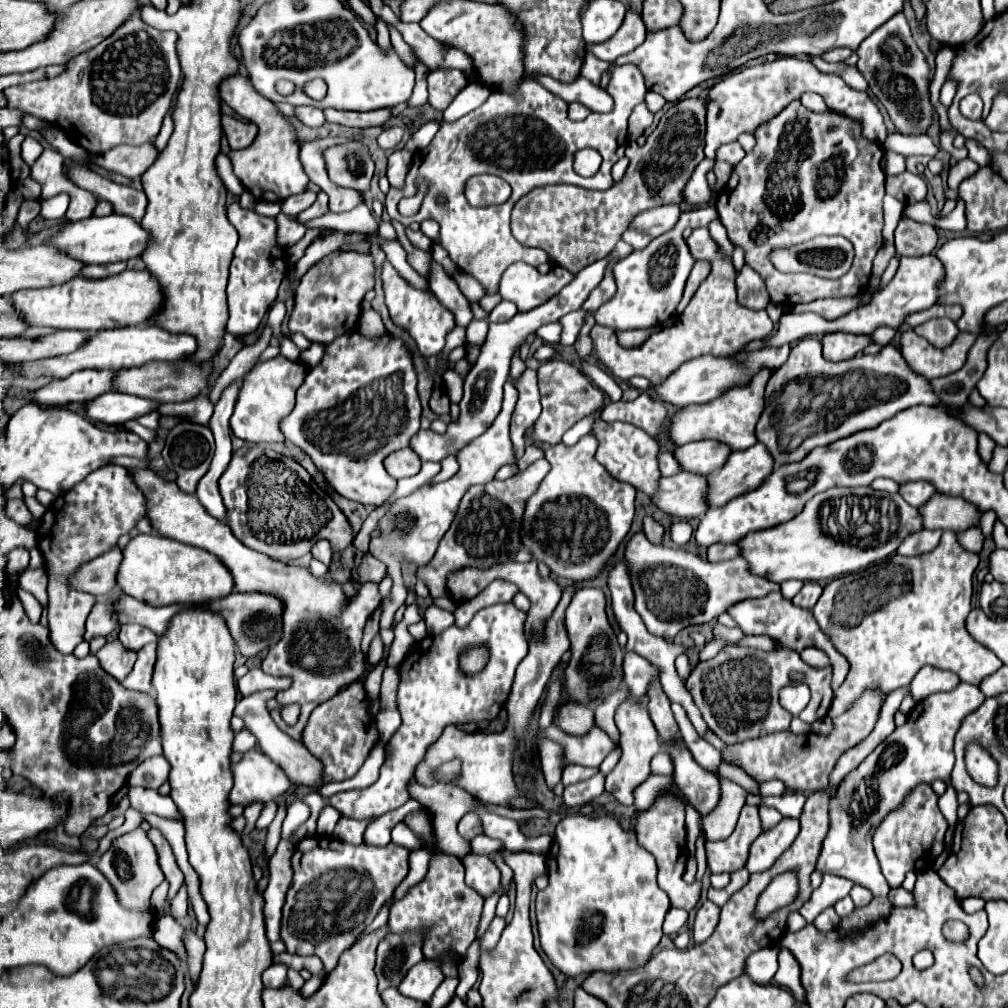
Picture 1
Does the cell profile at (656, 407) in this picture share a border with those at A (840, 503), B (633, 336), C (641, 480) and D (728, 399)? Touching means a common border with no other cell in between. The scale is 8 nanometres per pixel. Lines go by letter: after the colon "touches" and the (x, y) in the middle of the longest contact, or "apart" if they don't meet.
A: apart
B: apart
C: touches (633, 425)
D: touches (665, 430)

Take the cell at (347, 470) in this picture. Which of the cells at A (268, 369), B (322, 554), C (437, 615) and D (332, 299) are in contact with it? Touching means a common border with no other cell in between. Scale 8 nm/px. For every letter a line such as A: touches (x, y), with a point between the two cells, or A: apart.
A: touches (292, 408)
B: apart
C: apart
D: touches (342, 334)

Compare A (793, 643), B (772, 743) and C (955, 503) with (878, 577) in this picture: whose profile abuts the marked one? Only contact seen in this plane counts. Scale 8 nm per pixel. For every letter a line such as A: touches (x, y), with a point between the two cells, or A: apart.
A: touches (834, 646)
B: touches (859, 696)
C: touches (950, 529)

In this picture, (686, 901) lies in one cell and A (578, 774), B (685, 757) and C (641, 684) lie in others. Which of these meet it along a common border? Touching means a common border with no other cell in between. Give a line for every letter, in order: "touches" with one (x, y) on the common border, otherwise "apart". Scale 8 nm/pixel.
A: apart
B: touches (681, 796)
C: apart

